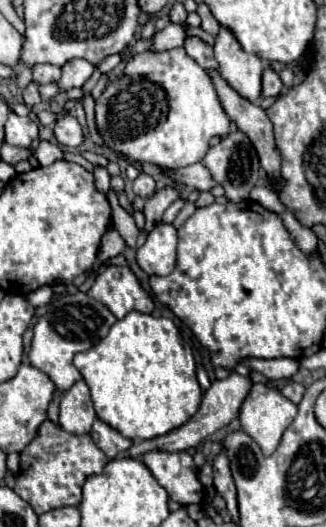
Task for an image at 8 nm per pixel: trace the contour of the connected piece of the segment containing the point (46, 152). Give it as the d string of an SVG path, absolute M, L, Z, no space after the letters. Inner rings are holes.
M40 141L34 157L40 161L40 165L52 165L54 161L62 159L64 153L62 153L62 149L58 145L52 145L48 141Z

